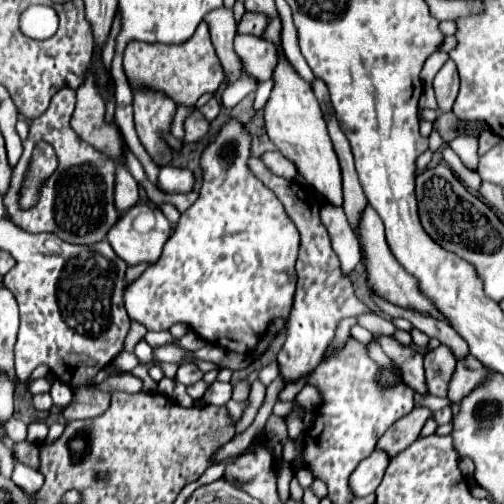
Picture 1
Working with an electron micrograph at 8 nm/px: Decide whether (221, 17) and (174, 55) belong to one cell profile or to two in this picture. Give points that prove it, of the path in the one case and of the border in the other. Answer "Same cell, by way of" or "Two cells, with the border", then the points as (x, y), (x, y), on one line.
Two cells, with the border (203, 21), (209, 26), (213, 47), (216, 49), (216, 54), (218, 55), (218, 58), (220, 59), (220, 62), (222, 63), (224, 72), (226, 74)

